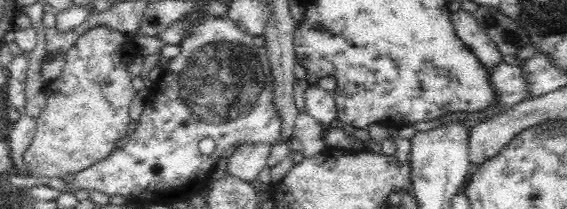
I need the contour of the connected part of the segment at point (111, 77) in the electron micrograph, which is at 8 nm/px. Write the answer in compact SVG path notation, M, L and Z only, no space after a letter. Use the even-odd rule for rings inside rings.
M102 25L83 32L66 53L64 66L56 80L43 87L43 93L48 100L45 109L36 118L35 135L23 154L24 165L28 166L23 174L48 178L75 175L96 164L96 161L104 160L117 149L116 143L119 140L128 137L127 128L131 122L129 108L137 93L132 87L133 78L128 72L128 65L138 55L133 39Z

